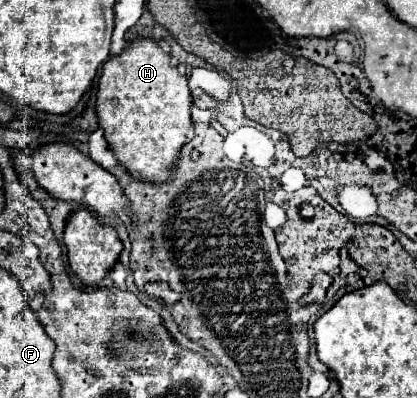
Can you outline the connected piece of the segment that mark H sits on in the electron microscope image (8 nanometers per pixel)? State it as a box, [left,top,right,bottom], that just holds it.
[97,37,191,185]

